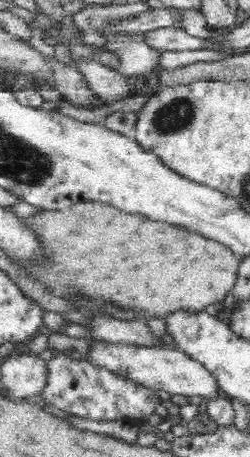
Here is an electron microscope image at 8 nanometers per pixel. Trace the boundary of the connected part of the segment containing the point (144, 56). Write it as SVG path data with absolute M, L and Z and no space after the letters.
M108 37L104 48L97 50L103 49L112 51L120 57L120 73L129 80L140 75L148 77L159 66L157 59L160 51L150 49L142 37L132 39Z

